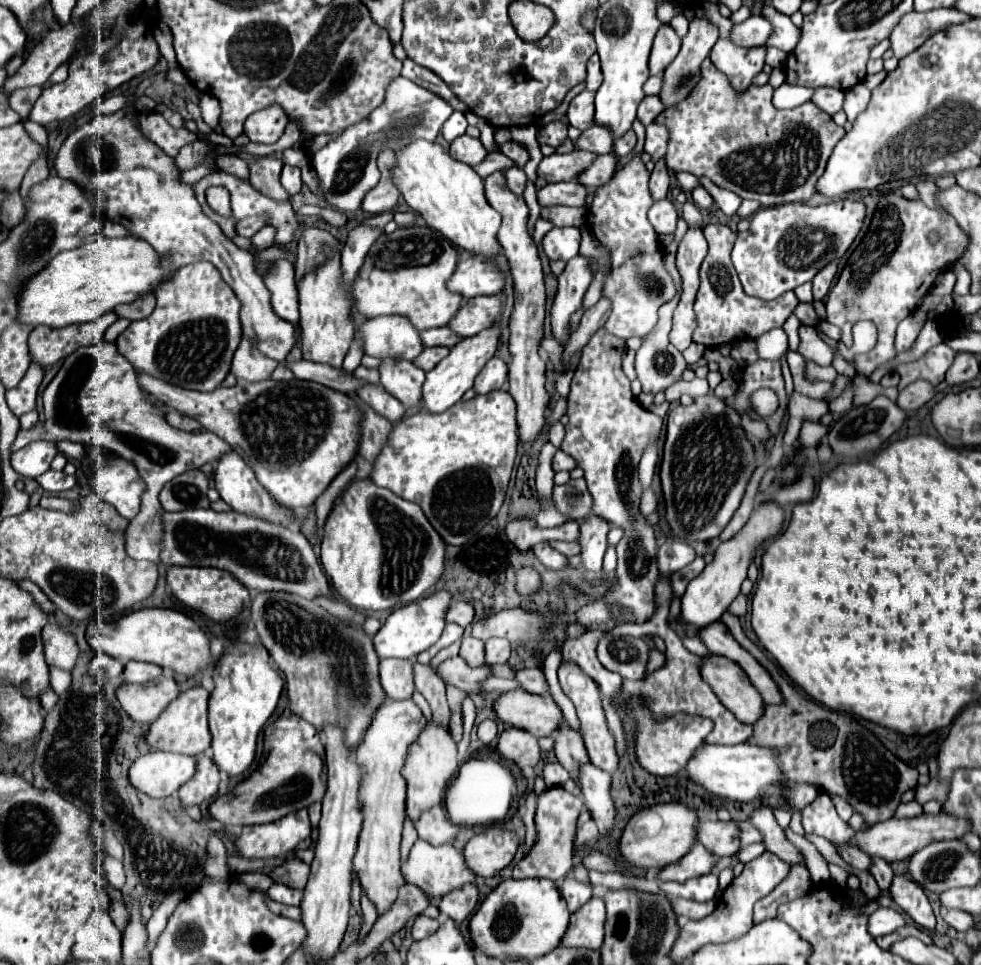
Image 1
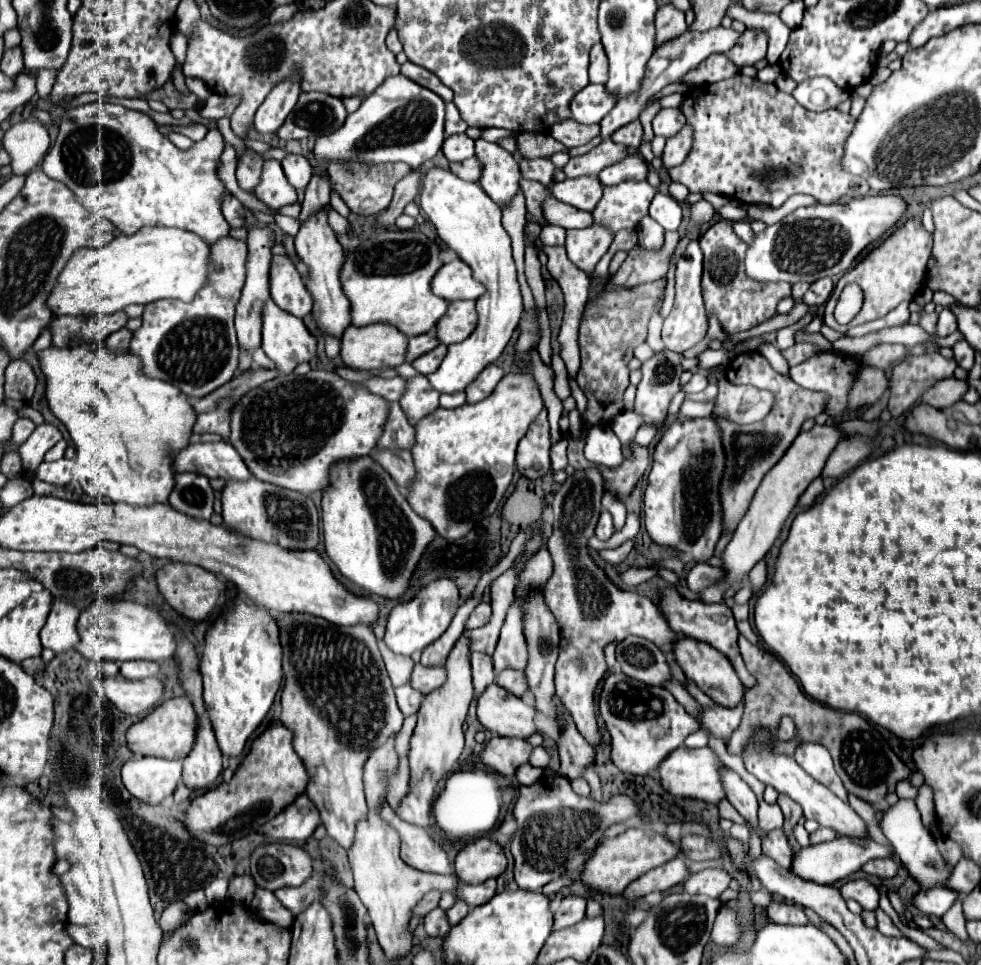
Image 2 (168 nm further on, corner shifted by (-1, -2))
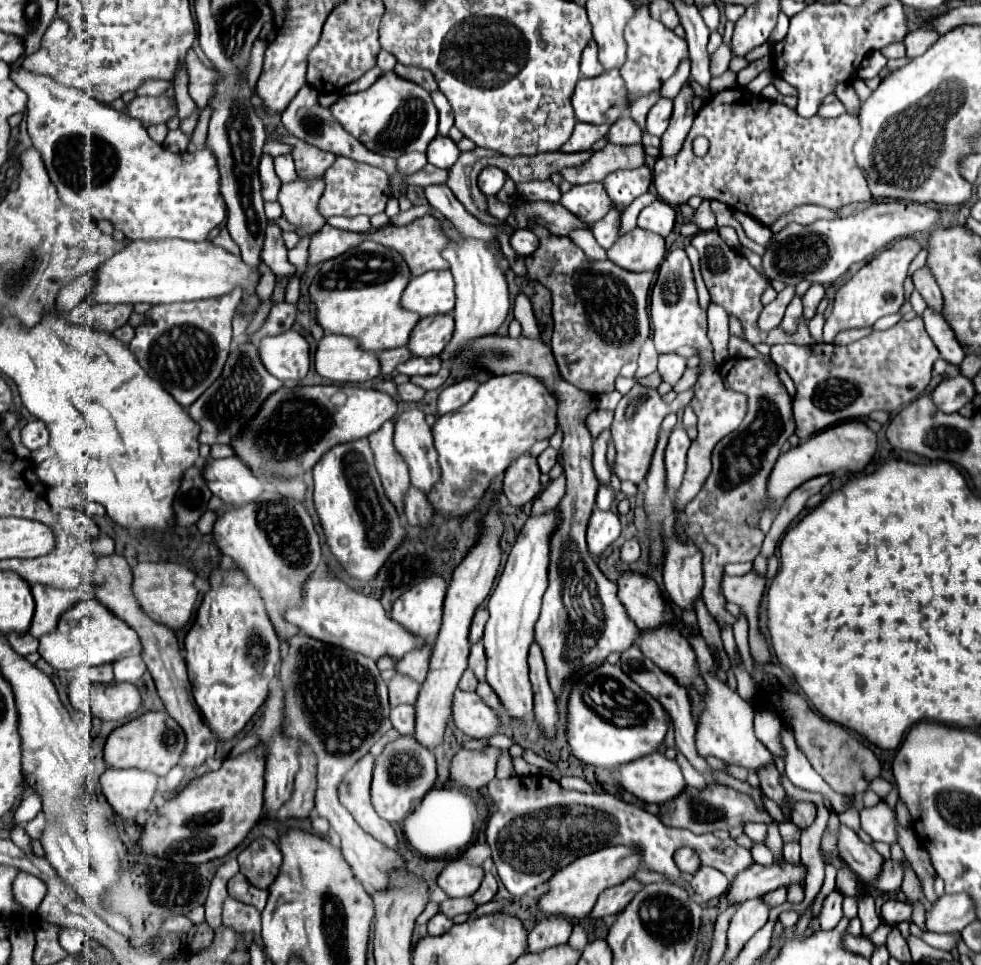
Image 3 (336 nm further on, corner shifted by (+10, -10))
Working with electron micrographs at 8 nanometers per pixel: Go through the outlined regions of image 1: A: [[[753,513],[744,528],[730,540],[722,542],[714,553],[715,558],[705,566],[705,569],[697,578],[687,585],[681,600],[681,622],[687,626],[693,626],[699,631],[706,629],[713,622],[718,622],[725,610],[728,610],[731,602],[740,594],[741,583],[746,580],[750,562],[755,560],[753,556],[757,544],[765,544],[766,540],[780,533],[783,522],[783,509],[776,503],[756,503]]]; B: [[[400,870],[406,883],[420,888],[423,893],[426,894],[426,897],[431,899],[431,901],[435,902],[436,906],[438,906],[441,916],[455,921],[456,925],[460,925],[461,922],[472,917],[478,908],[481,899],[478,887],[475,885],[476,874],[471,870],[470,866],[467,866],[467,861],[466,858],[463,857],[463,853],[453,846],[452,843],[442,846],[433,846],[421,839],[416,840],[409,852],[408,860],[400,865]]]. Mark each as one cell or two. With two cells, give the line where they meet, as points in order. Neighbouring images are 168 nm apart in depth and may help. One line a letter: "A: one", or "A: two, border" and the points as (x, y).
A: one
B: two, border (474, 885), (465, 884), (435, 902)

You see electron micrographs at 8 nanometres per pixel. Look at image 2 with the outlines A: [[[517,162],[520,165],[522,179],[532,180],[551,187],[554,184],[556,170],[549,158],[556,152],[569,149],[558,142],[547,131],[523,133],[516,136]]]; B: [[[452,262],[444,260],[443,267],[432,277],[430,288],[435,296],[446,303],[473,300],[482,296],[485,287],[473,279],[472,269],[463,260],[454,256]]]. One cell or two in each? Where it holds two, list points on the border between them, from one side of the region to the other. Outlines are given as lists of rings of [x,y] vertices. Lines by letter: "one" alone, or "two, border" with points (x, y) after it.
A: two, border (517, 155), (528, 159), (548, 159)
B: one

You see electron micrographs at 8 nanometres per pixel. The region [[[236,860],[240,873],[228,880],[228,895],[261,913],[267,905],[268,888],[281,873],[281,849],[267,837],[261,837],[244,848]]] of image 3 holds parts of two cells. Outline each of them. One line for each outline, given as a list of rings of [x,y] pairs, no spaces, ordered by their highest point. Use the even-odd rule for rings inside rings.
[[[267,837],[251,842],[236,860],[239,863],[240,874],[243,874],[252,886],[263,890],[268,890],[273,884],[283,865],[281,849]]]
[[[235,874],[228,880],[228,895],[239,900],[242,904],[250,905],[261,913],[267,905],[268,890],[263,890],[252,886],[243,874]]]

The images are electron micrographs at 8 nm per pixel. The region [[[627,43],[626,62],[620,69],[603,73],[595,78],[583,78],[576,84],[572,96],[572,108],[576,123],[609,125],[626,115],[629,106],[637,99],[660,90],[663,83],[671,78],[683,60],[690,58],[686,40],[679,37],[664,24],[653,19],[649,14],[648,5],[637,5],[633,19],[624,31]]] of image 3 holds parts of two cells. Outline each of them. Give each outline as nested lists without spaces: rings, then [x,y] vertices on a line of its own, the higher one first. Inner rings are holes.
[[[637,5],[633,19],[625,27],[624,38],[627,43],[626,62],[620,68],[620,75],[624,80],[629,106],[639,98],[659,91],[663,83],[677,72],[681,62],[690,58],[686,40],[653,19],[648,5]]]
[[[613,69],[612,72],[603,73],[595,78],[583,78],[576,84],[572,96],[572,108],[574,110],[576,123],[589,123],[595,125],[609,125],[626,115],[629,110],[626,97],[624,80],[620,75],[620,69]]]

